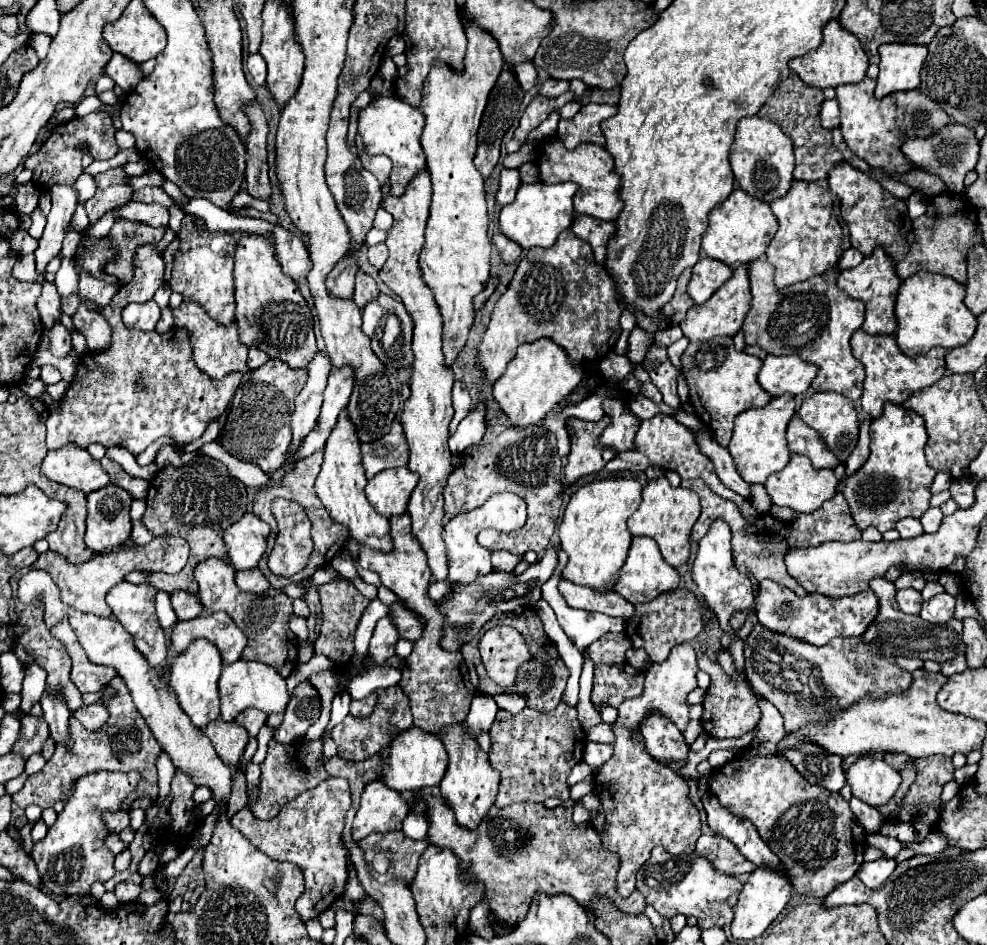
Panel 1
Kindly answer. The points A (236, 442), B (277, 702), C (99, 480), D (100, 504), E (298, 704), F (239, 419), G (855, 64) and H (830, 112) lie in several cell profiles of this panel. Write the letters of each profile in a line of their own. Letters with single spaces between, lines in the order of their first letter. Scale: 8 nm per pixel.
A F
B
C
D
E
G
H

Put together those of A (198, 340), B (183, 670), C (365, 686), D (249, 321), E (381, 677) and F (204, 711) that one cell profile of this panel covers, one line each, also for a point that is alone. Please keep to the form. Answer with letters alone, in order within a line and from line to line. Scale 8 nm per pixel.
A
B F
C E
D

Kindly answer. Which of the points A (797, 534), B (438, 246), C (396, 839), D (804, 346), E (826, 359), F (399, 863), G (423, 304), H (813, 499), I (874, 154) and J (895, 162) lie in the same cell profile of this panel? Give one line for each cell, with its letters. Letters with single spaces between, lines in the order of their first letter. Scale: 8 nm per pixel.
A
B
C F
D E
G
H
I J

